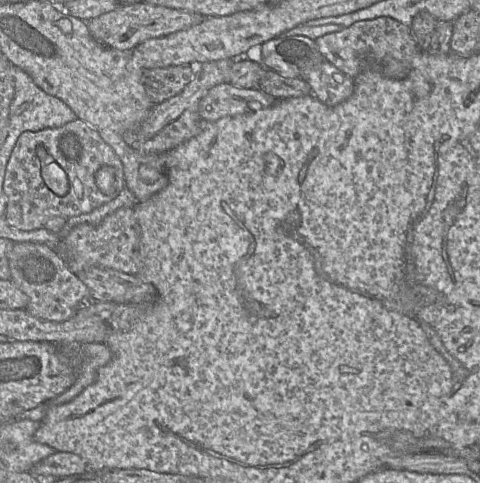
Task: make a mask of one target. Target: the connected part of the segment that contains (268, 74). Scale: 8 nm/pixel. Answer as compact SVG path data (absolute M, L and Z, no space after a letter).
M266 69L258 88L276 100L297 98L311 94L310 85L302 78L284 77L270 69Z

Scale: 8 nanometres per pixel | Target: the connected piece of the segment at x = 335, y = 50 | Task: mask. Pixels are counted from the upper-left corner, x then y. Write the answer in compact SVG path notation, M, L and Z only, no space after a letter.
M389 17L356 22L340 31L317 38L315 43L323 57L353 81L366 69L376 69L389 79L402 80L409 75L419 53L410 26Z

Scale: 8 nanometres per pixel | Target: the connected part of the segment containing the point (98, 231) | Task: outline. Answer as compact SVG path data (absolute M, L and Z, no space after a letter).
M134 207L120 208L98 224L80 224L67 232L53 247L72 270L96 266L137 276L142 264L139 256L140 228Z

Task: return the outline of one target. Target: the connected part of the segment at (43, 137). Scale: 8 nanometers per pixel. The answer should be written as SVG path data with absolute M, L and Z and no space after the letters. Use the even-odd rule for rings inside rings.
M77 117L59 128L26 131L19 136L9 157L4 176L5 218L9 226L19 230L41 229L53 218L67 220L90 213L117 197L125 187L124 169L117 155L92 126ZM38 146L43 146L63 167L69 181L66 195L54 194L42 180L41 162L36 154ZM101 168L109 168L114 175L114 192L111 195L104 195L96 184L95 175Z

